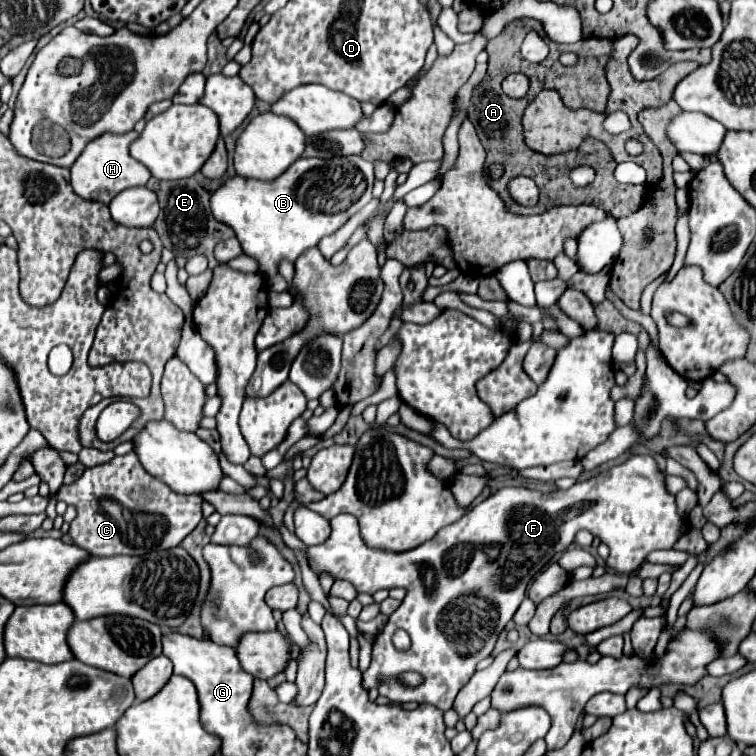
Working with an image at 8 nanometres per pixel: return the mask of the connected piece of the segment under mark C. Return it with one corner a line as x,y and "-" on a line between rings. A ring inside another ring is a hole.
134,451
124,457
114,457
110,463
86,469
76,483
62,485
56,497
58,501
66,501
78,509
76,519
70,523
68,535
90,555
142,555
150,551
166,551
178,547
180,541
192,533
202,519
202,497
174,493
162,481
150,477
142,469

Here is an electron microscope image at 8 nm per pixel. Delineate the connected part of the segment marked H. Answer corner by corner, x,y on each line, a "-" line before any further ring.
128,131
128,133
120,133
120,135
102,133
100,137
90,141
90,145
86,145
84,153
70,167
70,185
76,191
76,195
90,199
90,201
110,203
114,199
114,195
118,195
120,191
138,187
138,185
146,185
146,181
150,179
150,171
142,163
132,159
128,153
128,147
136,137
138,137
136,131

